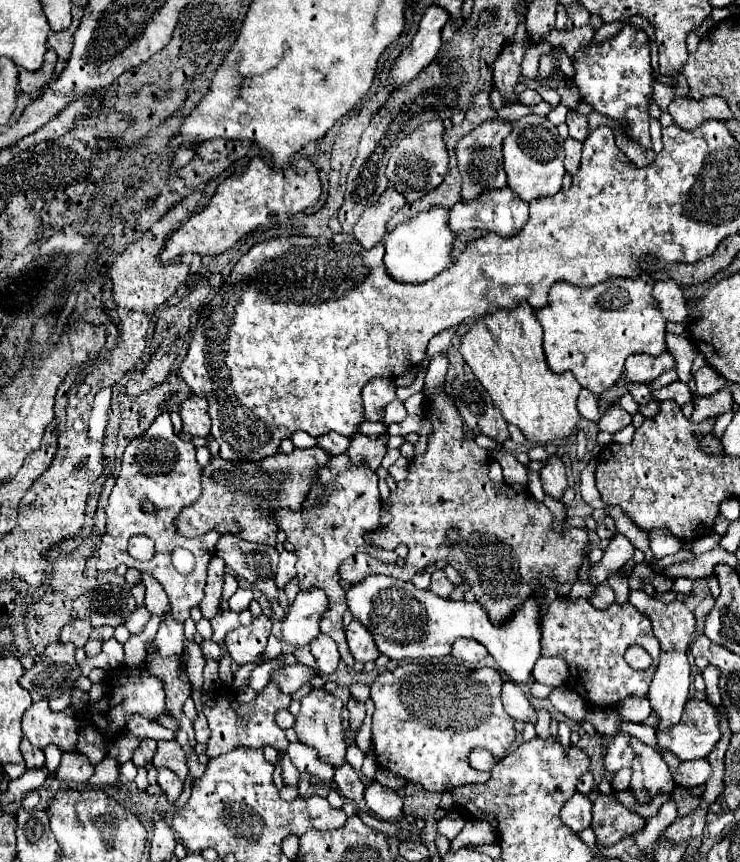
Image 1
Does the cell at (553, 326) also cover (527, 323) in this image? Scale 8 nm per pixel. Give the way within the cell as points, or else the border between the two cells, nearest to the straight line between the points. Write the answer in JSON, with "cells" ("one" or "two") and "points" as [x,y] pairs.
{"cells":"two","points":[[537,314],[539,324],[542,324],[543,327],[543,352],[546,354],[546,361],[550,366],[551,372],[559,374],[572,372],[583,388]]}

